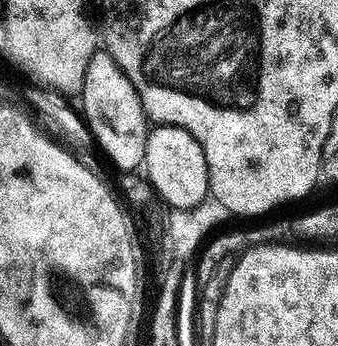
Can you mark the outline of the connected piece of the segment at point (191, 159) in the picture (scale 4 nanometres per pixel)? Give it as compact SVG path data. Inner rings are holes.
M158 124L146 135L143 172L158 197L168 207L170 204L170 209L198 207L210 195L207 158L201 156L199 142L170 124Z

